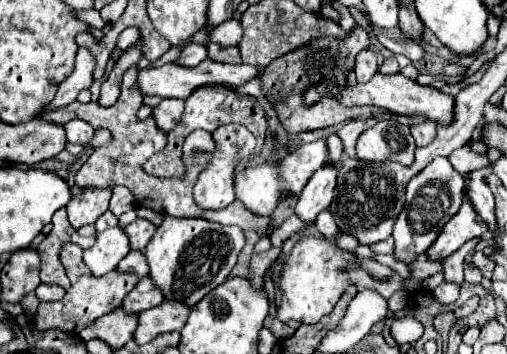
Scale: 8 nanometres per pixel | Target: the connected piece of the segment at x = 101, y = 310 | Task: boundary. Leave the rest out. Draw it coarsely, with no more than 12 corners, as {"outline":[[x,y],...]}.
{"outline":[[67,243],[71,279],[61,301],[39,303],[37,331],[79,333],[111,313],[139,281],[131,273],[91,275],[83,249]]}

